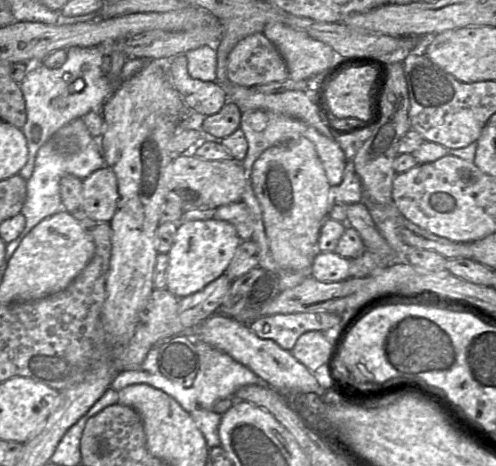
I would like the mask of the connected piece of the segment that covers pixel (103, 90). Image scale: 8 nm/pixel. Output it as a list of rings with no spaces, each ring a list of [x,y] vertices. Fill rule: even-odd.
[[[105,45],[93,47],[73,46],[67,49],[65,63],[57,69],[50,69],[42,62],[29,63],[30,69],[20,88],[23,93],[26,108],[26,123],[22,131],[27,140],[28,160],[19,171],[19,175],[28,181],[35,167],[35,160],[39,149],[50,140],[54,134],[63,126],[76,118],[82,118],[90,111],[101,111],[105,102],[113,93],[113,84],[109,78],[102,73]],[[57,96],[67,97],[66,108],[55,108],[52,100]],[[37,125],[41,128],[39,140],[32,137],[32,127]]]

